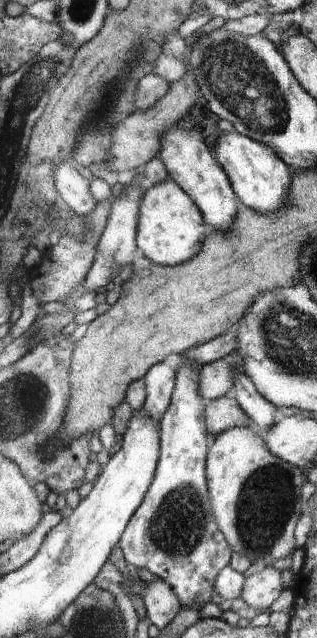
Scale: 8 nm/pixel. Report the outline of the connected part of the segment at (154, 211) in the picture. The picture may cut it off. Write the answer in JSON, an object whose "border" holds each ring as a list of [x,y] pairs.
{"border":[[[167,178],[145,187],[138,208],[136,245],[149,260],[173,266],[193,258],[207,239],[207,230],[214,228],[205,226],[203,213],[176,181]]]}

